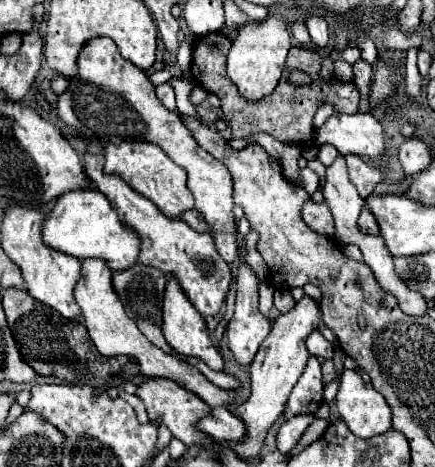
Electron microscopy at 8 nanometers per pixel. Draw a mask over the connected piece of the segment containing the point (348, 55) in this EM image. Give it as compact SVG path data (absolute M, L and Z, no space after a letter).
M348 46L343 52L332 55L335 61L342 60L353 65L361 59L360 50L357 47Z

